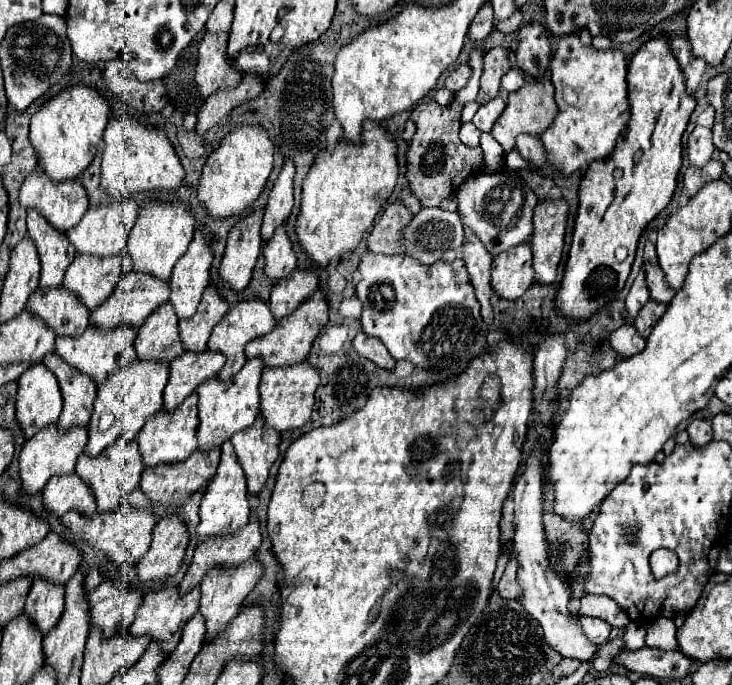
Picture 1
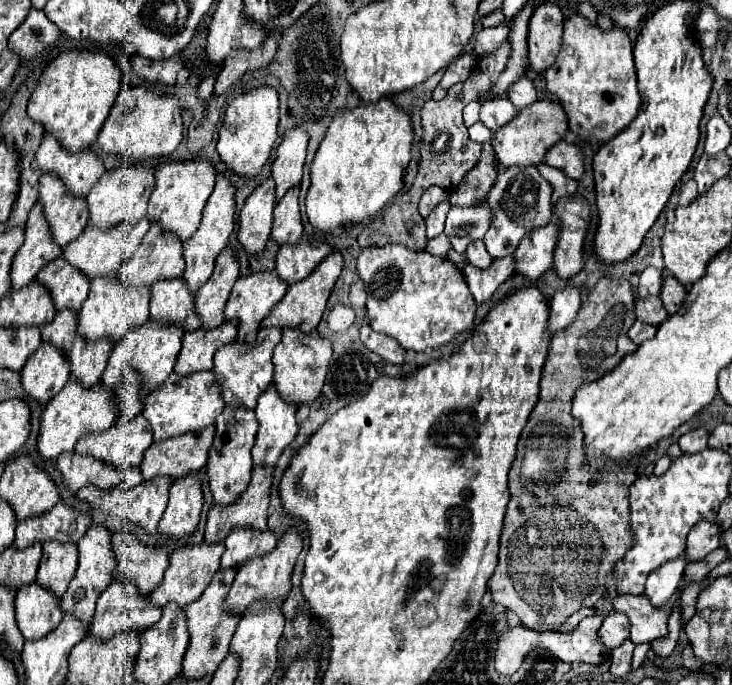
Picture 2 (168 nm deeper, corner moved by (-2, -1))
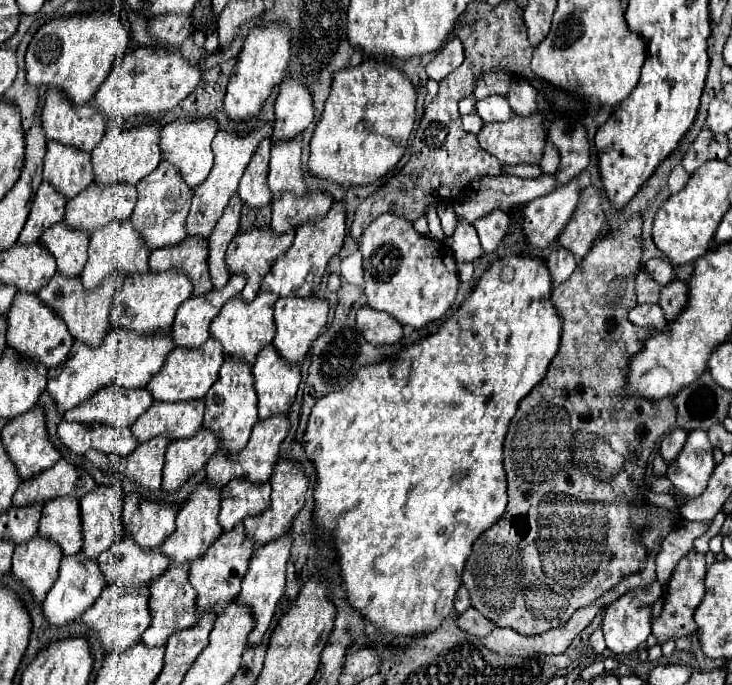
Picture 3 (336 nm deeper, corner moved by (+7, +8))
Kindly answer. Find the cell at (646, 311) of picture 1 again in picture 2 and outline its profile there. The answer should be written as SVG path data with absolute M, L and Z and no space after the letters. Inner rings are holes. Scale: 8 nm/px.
M658 295L646 297L646 299L636 299L636 319L648 325L658 327L668 319L668 313L660 301Z

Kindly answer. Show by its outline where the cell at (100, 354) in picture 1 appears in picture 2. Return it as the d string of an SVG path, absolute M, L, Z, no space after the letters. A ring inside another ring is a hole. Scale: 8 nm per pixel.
M118 277L94 279L90 283L88 299L78 315L78 335L88 343L98 343L102 339L108 339L116 347L124 339L126 331L138 329L148 321L148 317L150 317L148 301L150 301L150 291L124 287L122 283L118 283Z

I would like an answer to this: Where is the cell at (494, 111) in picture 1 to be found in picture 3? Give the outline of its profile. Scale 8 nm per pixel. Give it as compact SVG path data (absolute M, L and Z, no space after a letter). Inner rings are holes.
M487 96L477 102L477 114L485 122L505 122L513 116L505 96Z

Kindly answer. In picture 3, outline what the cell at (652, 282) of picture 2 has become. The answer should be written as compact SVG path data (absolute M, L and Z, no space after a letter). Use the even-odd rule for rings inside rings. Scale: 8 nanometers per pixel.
M653 258L653 260L649 260L647 264L645 264L645 270L661 284L661 286L667 286L673 278L675 278L675 270L673 270L673 266L671 266L671 262L669 260L665 260L665 258Z

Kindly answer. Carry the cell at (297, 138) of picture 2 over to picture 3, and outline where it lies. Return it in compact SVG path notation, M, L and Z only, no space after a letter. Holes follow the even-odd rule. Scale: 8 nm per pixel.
M287 74L279 84L279 94L275 102L275 130L271 140L295 138L303 132L315 118L313 94L299 78Z

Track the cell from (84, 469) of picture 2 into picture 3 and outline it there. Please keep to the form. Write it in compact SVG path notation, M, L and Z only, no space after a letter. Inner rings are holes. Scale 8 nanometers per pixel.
M63 420L57 430L61 442L73 450L75 454L85 454L89 448L97 448L99 452L117 452L117 454L131 454L137 446L137 438L133 438L131 430L113 430L113 426L81 426L81 422L67 422Z

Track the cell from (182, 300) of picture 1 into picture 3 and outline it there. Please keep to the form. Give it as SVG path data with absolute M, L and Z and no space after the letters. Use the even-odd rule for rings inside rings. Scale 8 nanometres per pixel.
M265 122L265 124L257 126L253 132L247 132L247 134L237 134L237 132L227 132L227 130L217 132L217 136L213 140L213 154L215 154L213 170L201 184L197 184L197 190L193 190L191 212L187 216L187 234L189 236L207 238L211 234L211 230L217 224L217 220L221 218L229 198L237 192L243 170L249 164L255 148L259 146L259 142L263 138L269 138L271 132L273 132L273 122Z

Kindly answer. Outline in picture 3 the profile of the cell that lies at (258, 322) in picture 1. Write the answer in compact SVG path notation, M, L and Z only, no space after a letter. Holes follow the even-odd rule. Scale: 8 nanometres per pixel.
M251 228L251 230L239 232L233 238L233 242L229 244L229 250L227 250L227 266L229 266L231 274L239 274L239 272L247 274L247 284L245 284L245 288L241 292L245 302L251 302L255 298L255 294L261 288L263 276L271 270L275 258L281 256L289 248L289 244L293 242L293 236L295 236L293 230L289 230L285 234L275 234L271 228Z

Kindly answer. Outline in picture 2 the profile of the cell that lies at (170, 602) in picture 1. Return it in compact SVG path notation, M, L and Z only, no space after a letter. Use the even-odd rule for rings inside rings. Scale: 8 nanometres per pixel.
M200 543L200 545L194 545L194 547L182 547L178 551L174 551L170 555L170 565L164 573L162 585L158 589L154 589L154 595L150 595L150 603L154 603L160 609L164 609L168 603L176 603L178 607L184 609L186 605L198 601L202 591L208 587L212 575L218 571L222 553L224 553L222 543L214 543L214 545Z

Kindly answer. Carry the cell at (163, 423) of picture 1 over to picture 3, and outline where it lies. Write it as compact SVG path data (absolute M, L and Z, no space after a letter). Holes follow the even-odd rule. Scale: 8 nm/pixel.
M209 338L209 342L205 342L205 346L201 346L201 350L171 350L165 364L151 378L147 388L155 400L165 400L165 402L203 398L207 394L207 390L219 378L219 368L223 362L225 362L225 354L221 354L221 344L215 338Z

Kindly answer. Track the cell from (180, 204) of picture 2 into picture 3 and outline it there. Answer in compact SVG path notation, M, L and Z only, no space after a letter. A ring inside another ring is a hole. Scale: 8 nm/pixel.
M177 118L161 130L163 160L173 162L191 188L201 184L213 166L211 140L215 138L217 130L219 130L219 124L215 118Z

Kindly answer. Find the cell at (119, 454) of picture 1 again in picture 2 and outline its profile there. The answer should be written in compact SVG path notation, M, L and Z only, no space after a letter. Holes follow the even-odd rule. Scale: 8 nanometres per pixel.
M142 415L118 421L110 431L90 433L82 437L74 451L76 455L90 455L114 469L130 469L140 467L142 455L152 445L150 425Z

